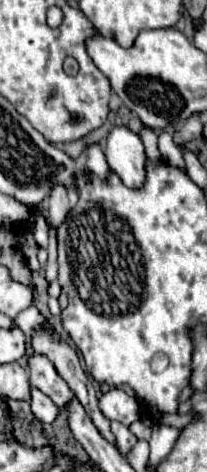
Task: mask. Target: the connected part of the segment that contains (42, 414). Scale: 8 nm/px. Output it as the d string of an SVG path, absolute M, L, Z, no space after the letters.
M31 387L31 411L43 423L53 423L59 415L57 405L45 393L41 393L37 387Z

